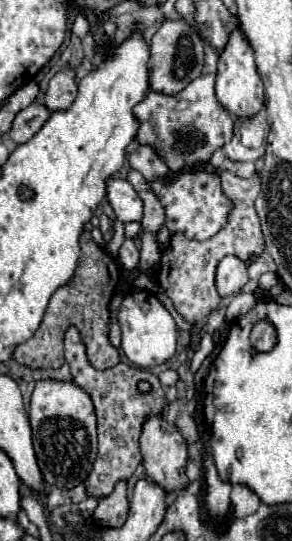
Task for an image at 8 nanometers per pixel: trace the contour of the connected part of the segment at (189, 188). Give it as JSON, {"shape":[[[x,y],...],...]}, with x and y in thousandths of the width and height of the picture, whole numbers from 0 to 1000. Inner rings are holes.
{"shape":[[[627,316],[599,331],[531,331],[503,338],[565,386],[565,420],[586,431],[620,431],[640,442],[709,445],[743,434],[798,390],[798,372],[764,357],[743,320],[709,316]]]}

